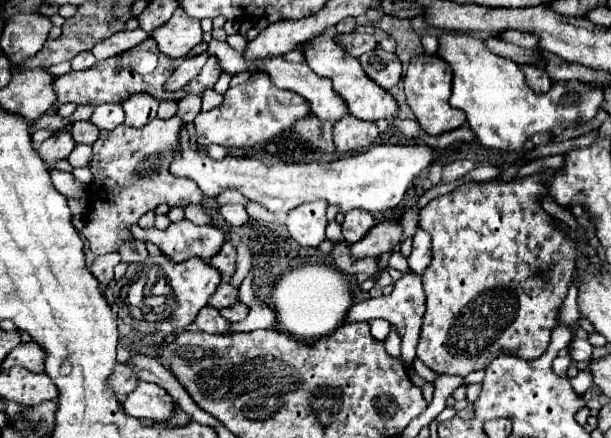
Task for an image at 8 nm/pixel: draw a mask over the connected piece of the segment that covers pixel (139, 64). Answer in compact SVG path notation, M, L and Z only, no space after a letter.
M146 39L142 45L122 53L122 55L116 55L114 59L106 59L106 61L98 61L94 67L86 69L86 71L70 71L62 77L56 77L54 81L54 91L58 95L54 107L62 105L62 103L76 103L76 105L102 105L102 103L124 103L126 99L130 99L132 95L136 93L148 93L152 95L154 99L158 101L180 101L184 99L186 95L198 95L202 97L204 91L212 89L216 85L216 81L220 79L222 75L222 67L218 65L218 57L210 57L208 63L204 65L204 69L200 71L200 75L196 79L192 79L186 87L182 87L180 91L174 91L174 93L168 93L168 91L162 91L162 85L166 83L168 75L178 67L180 61L174 61L166 55L162 55L158 51L158 45L152 41L152 39Z

